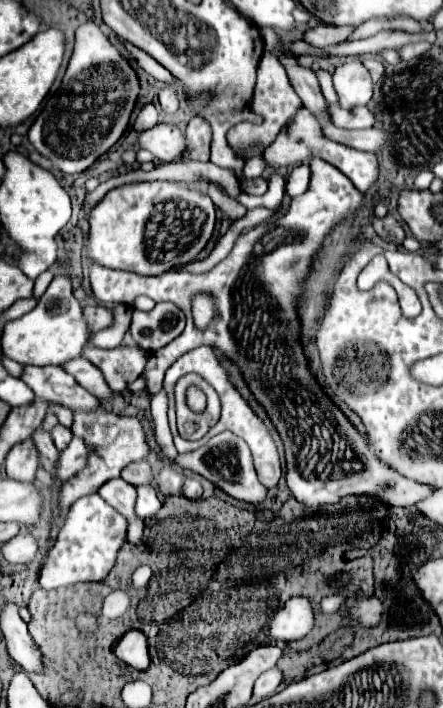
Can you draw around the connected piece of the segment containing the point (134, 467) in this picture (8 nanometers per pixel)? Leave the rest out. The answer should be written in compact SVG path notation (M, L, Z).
M146 460L142 462L134 462L130 466L126 466L126 470L122 470L120 478L130 482L132 486L138 486L138 484L148 484L150 482L150 464Z

